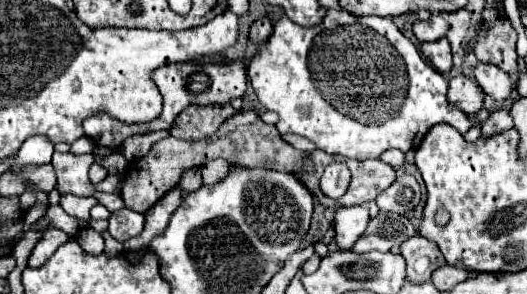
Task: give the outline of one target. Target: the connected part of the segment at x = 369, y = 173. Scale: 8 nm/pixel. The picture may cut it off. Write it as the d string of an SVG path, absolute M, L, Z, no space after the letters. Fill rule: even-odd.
M316 150L310 156L316 166L316 172L300 174L300 180L324 206L340 208L340 206L356 206L356 204L370 202L396 180L396 170L382 160L346 160L352 170L352 182L348 186L348 192L338 200L328 200L320 190L320 178L322 178L324 168L330 162L338 160L340 156L330 156L324 150Z

